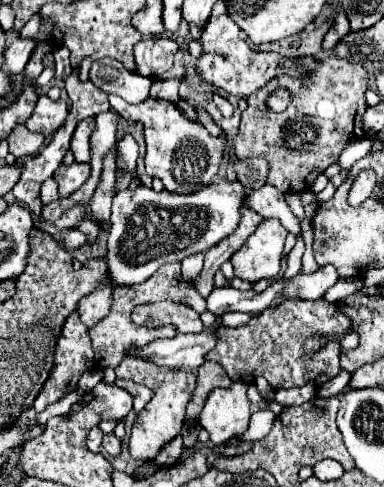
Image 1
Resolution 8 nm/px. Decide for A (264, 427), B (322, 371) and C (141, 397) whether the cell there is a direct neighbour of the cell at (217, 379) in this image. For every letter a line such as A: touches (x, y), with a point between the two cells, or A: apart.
A: apart
B: touches (222, 368)
C: apart

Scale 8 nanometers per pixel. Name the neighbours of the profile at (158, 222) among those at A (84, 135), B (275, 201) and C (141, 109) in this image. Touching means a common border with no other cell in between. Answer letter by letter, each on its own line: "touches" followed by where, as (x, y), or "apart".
A: apart
B: touches (245, 198)
C: touches (191, 192)

